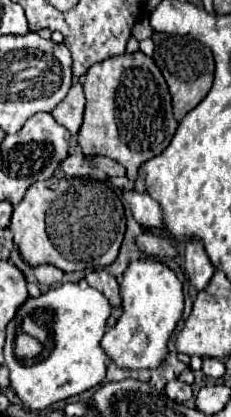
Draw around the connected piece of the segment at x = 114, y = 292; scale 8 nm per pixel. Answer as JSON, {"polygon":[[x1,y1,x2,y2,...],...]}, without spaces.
{"polygon":[[96,269,96,271,92,271,92,273,86,277,86,281,88,281,94,289,102,291,102,293,108,297,108,301,110,301,110,305,112,305,112,315,110,315,110,319,108,319,108,327,114,327,116,321,118,321,120,315,122,315,122,297,120,297,120,285,118,285,116,277,110,275,110,273,104,271,104,269]]}

